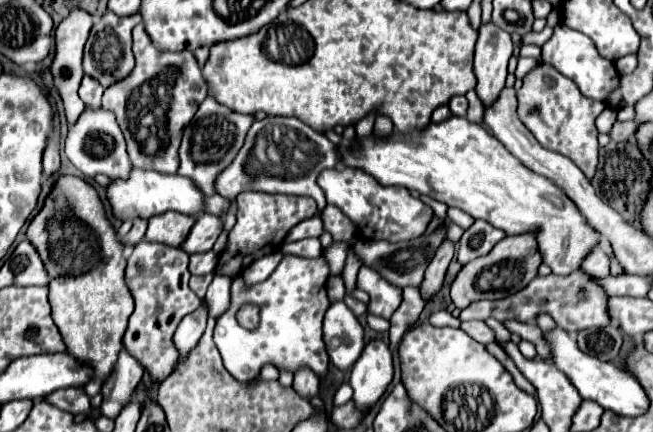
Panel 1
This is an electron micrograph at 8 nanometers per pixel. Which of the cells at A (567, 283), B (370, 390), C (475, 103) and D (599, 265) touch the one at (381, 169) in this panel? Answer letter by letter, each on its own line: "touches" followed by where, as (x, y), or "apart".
A: touches (566, 274)
B: apart
C: touches (472, 121)
D: touches (586, 256)

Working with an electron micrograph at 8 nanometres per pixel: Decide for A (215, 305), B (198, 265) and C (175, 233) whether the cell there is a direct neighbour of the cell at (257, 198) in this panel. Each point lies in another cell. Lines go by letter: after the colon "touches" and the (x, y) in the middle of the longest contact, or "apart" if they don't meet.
A: touches (223, 275)
B: touches (216, 264)
C: apart

